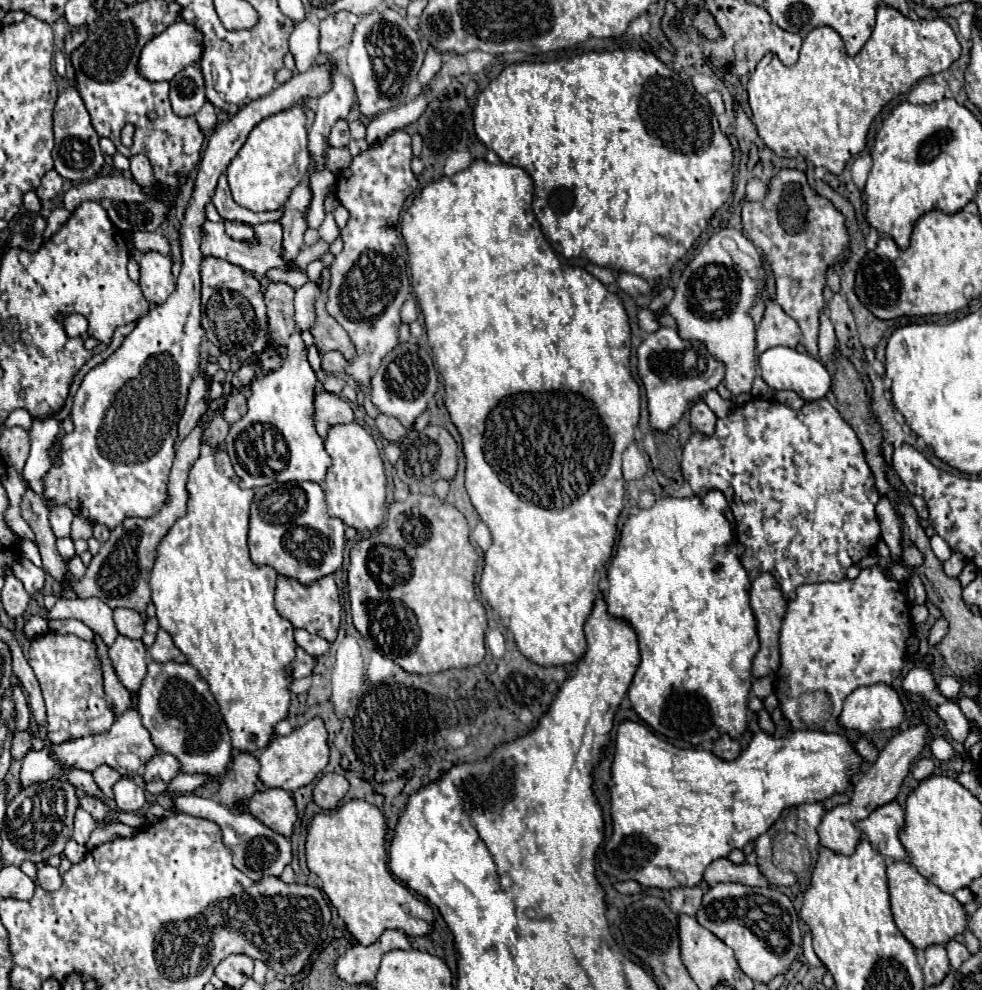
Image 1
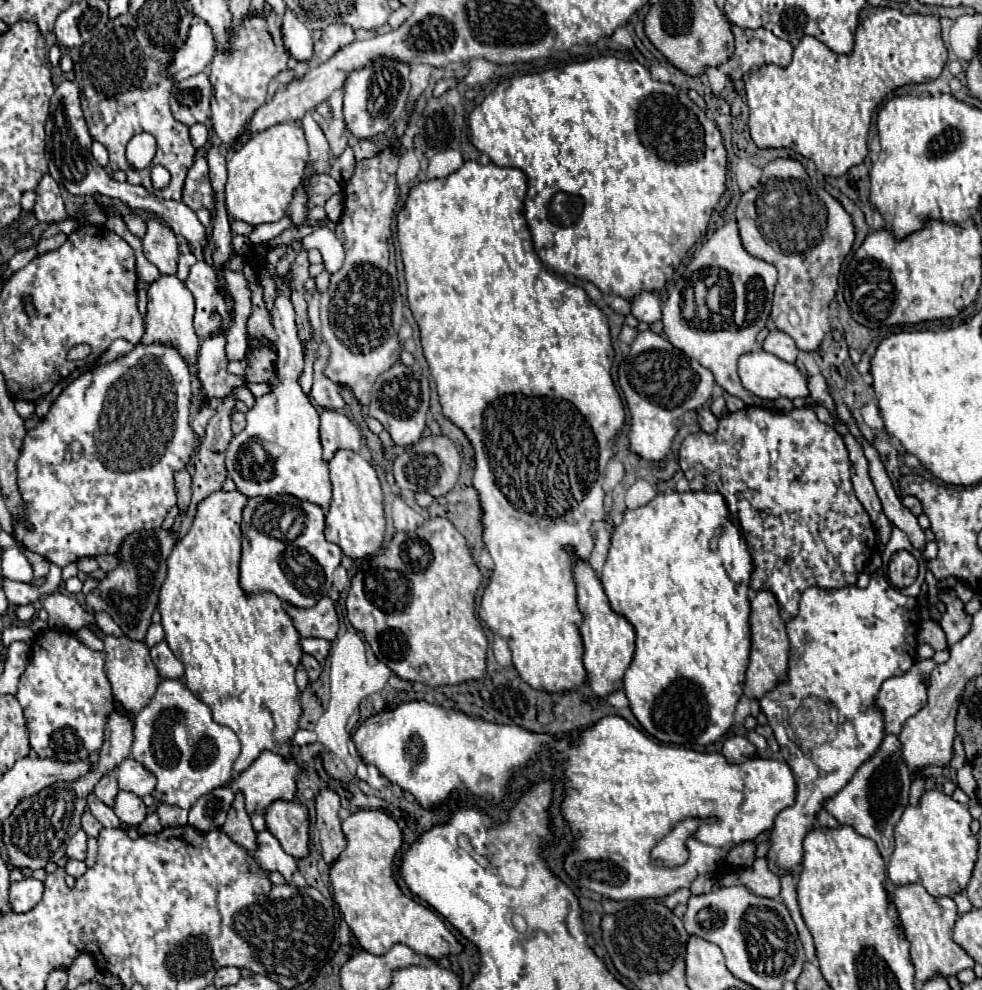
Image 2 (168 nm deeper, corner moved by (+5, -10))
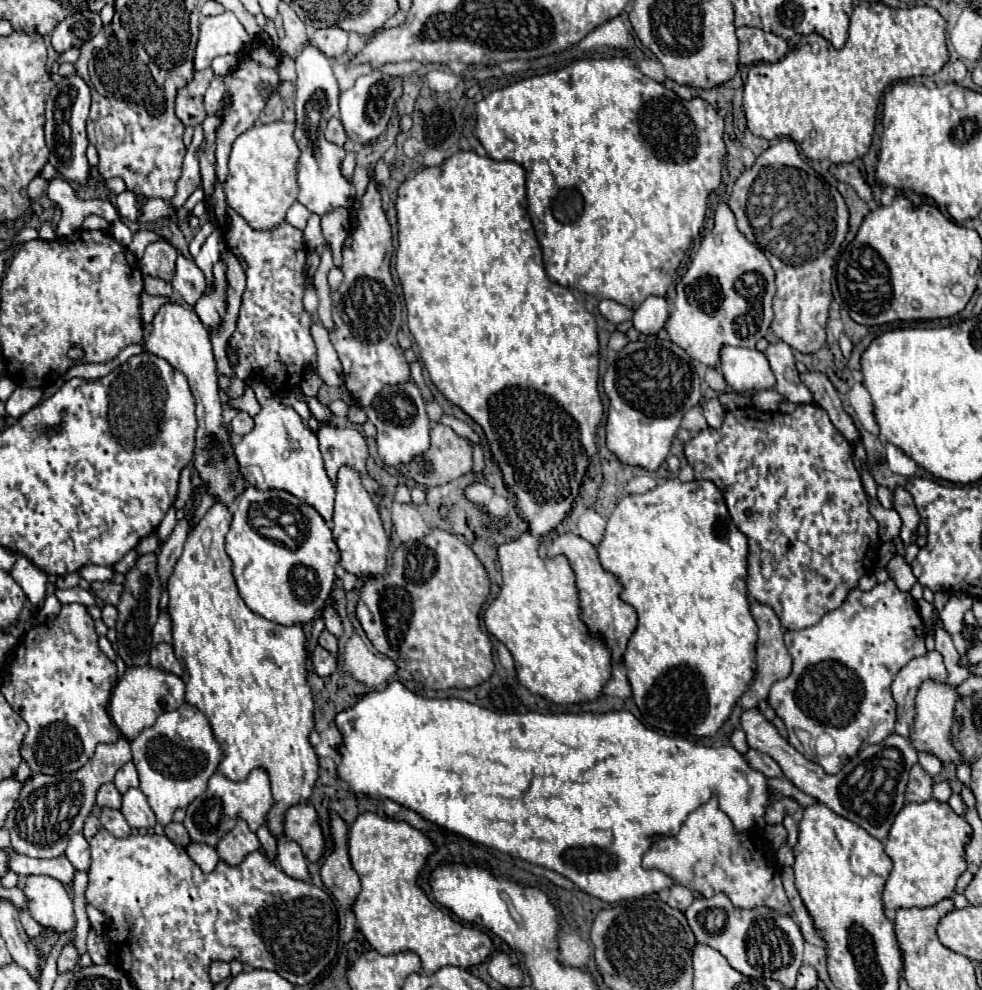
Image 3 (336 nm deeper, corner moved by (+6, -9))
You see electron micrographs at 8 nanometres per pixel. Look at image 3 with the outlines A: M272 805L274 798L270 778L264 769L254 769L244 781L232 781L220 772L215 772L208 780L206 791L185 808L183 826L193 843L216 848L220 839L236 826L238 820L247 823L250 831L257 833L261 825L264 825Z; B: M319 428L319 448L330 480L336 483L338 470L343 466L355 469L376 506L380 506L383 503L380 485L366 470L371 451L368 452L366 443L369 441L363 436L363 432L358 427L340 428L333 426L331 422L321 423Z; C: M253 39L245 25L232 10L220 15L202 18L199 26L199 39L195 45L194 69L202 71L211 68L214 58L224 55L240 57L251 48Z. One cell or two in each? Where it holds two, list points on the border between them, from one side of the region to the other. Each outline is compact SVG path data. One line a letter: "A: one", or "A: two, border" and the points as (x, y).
A: one
B: one
C: one

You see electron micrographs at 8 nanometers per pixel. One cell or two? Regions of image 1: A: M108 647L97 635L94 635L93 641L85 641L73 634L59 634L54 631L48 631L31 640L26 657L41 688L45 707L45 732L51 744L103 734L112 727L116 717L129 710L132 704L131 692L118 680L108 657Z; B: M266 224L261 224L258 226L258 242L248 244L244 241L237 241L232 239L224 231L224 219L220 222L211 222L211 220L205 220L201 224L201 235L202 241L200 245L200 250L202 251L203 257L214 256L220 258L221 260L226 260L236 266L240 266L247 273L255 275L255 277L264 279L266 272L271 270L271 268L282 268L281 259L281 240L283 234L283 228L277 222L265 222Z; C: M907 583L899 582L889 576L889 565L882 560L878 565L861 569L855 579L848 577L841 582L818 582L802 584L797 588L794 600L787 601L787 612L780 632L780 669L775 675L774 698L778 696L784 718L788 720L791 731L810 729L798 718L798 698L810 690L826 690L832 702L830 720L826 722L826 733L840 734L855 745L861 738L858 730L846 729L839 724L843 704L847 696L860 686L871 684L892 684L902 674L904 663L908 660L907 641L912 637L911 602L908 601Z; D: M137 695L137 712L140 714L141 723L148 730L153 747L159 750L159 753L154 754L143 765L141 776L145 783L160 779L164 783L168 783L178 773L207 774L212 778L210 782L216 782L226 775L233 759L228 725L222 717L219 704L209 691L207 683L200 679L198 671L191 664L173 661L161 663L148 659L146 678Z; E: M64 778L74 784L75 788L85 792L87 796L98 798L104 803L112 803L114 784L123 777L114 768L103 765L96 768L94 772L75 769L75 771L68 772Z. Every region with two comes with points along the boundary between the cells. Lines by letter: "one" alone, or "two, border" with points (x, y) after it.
A: two, border (93, 640), (102, 670), (102, 688), (105, 704), (117, 716)
B: one
C: one
D: two, border (159, 753), (170, 754), (179, 764), (179, 772)
E: two, border (91, 772), (91, 776), (108, 802)

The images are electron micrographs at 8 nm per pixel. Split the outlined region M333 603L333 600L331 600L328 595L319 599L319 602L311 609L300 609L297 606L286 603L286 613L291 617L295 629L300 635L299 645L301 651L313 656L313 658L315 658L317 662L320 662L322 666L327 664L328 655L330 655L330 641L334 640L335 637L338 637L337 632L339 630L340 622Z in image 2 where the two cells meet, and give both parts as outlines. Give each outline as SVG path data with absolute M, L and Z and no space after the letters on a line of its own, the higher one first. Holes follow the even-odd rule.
M326 595L311 609L300 609L286 603L286 613L294 622L302 638L320 638L332 641L338 637L339 620L333 600Z
M300 637L299 645L301 651L305 654L310 654L320 662L323 666L327 664L328 655L330 655L330 641L320 638L302 638Z

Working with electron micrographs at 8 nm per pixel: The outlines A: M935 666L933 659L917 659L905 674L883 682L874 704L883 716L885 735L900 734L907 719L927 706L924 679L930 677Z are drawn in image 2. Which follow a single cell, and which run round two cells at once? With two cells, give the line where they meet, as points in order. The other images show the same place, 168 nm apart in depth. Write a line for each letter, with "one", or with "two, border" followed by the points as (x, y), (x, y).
A: one

